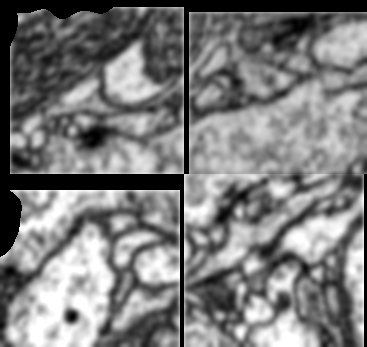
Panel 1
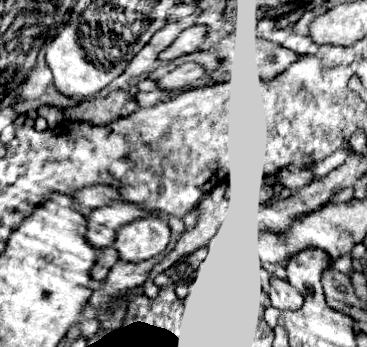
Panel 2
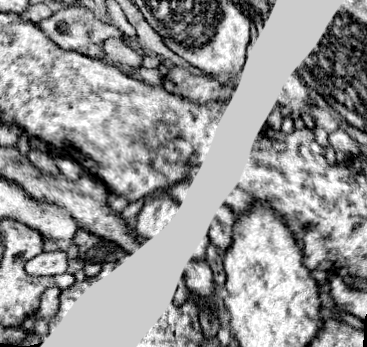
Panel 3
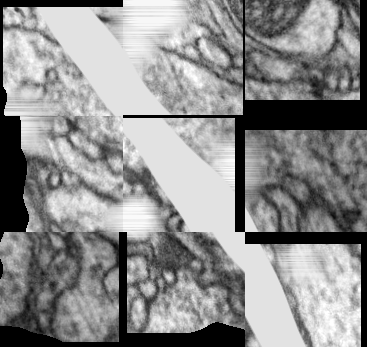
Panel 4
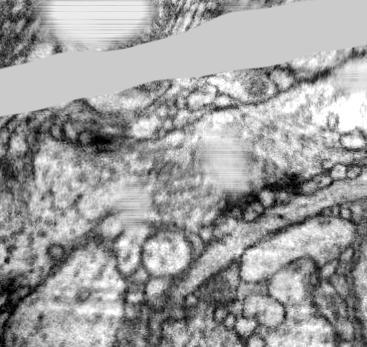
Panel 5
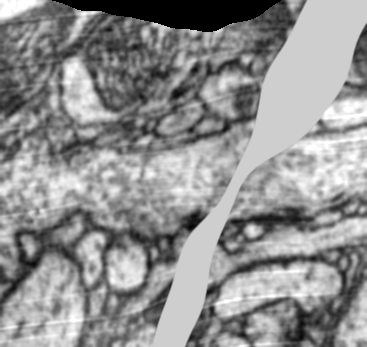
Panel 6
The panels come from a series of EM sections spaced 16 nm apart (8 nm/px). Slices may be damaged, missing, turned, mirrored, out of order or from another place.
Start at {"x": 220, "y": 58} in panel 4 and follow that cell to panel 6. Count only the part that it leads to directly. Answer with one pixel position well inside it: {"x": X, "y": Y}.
{"x": 187, "y": 117}

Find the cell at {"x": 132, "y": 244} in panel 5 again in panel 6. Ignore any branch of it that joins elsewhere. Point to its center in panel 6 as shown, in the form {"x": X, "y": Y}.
{"x": 89, "y": 255}

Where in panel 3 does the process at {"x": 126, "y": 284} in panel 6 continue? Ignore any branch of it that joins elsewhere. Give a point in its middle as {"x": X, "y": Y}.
{"x": 158, "y": 220}

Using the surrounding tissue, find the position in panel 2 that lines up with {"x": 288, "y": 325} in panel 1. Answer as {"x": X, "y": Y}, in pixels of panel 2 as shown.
{"x": 316, "y": 313}

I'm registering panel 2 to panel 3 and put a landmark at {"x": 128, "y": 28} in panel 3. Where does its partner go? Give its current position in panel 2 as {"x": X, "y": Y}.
{"x": 168, "y": 53}

